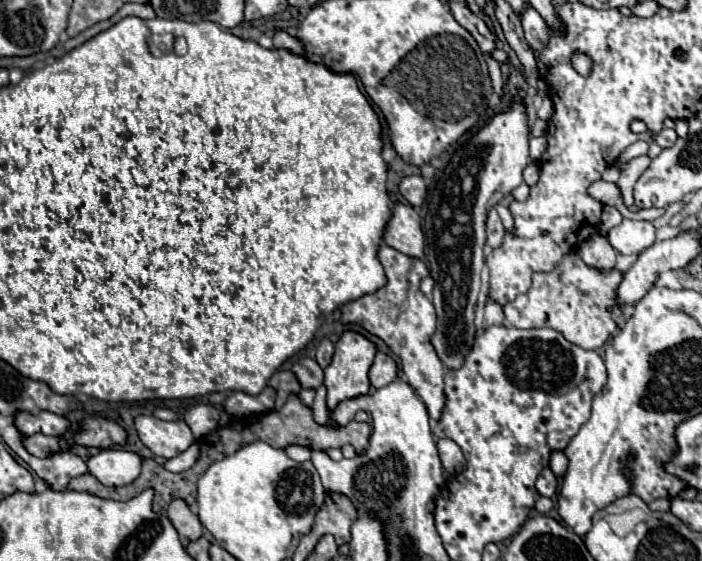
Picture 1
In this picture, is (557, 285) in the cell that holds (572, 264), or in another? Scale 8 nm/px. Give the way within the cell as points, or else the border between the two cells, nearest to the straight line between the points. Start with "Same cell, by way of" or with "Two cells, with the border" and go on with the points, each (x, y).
Same cell, by way of (553, 280)

